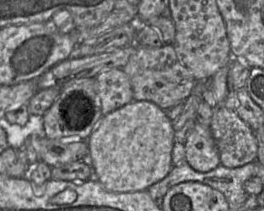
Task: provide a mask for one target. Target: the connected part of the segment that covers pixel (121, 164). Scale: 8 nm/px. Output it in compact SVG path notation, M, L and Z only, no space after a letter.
M150 101L132 102L103 116L87 139L93 177L111 192L146 190L165 178L173 167L175 134L166 111Z

